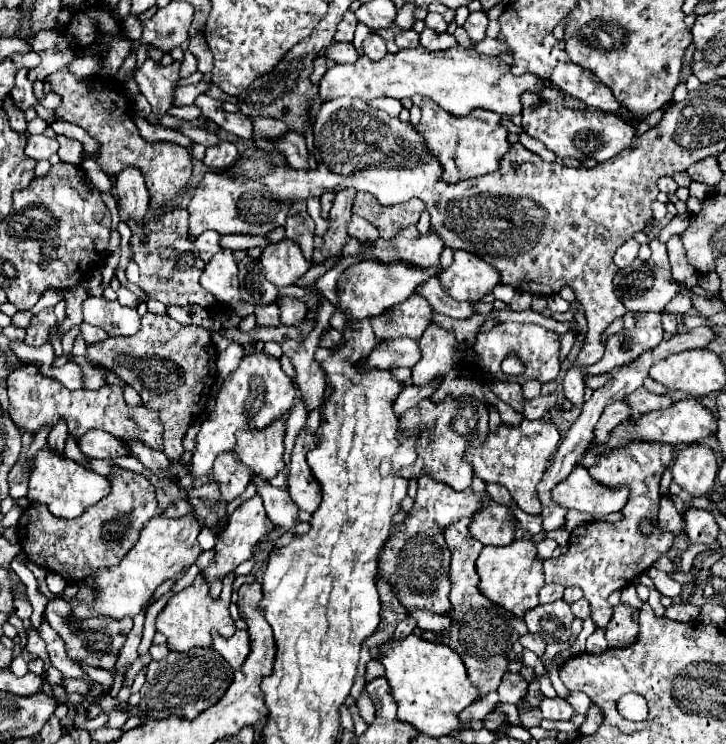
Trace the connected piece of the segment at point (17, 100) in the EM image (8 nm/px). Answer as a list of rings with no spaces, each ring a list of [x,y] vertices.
[[[18,71],[18,77],[16,77],[16,83],[12,87],[12,101],[14,105],[20,109],[20,111],[26,111],[30,107],[36,107],[38,101],[36,101],[36,95],[32,91],[32,83],[28,81],[26,77],[28,71]]]

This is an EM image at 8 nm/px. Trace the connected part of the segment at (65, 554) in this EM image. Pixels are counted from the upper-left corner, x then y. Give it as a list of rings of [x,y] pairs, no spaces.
[[[112,467],[106,479],[110,481],[112,491],[76,519],[58,519],[44,503],[30,503],[18,521],[18,539],[26,557],[46,571],[64,575],[68,585],[102,567],[118,565],[128,549],[138,541],[144,523],[158,513],[156,489],[144,475]]]

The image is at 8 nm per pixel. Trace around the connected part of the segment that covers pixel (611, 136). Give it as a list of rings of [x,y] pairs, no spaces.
[[[550,87],[550,97],[526,91],[520,95],[520,101],[522,101],[522,129],[530,137],[542,141],[550,151],[554,151],[562,159],[584,161],[588,157],[594,157],[598,163],[602,163],[618,155],[634,139],[634,127],[622,121],[618,115],[594,107],[568,109],[564,105],[566,103],[564,95],[554,87]]]

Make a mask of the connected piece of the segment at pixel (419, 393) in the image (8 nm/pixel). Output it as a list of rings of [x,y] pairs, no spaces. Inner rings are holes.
[[[438,383],[434,385],[434,387],[406,387],[406,389],[402,389],[402,393],[396,397],[396,401],[394,401],[394,413],[400,417],[400,415],[404,415],[410,407],[414,407],[416,403],[420,403],[422,399],[426,399],[426,397],[430,397],[434,391],[436,391],[436,387],[438,387]]]

